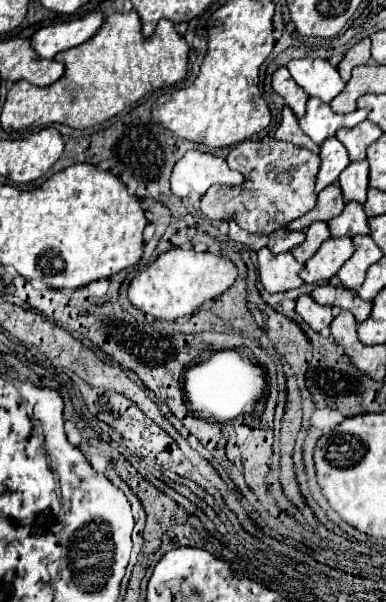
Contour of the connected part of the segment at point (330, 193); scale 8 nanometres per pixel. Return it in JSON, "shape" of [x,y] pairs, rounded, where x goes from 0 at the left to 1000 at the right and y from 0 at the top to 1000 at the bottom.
{"shape":[[[858,306],[842,316],[832,316],[821,342],[811,349],[801,349],[795,355],[785,355],[780,362],[759,365],[744,379],[749,382],[790,382],[821,365],[842,365],[847,369],[847,365],[868,362],[873,355],[889,352],[889,346],[894,346],[894,329],[889,329],[883,312],[873,306]]]}

